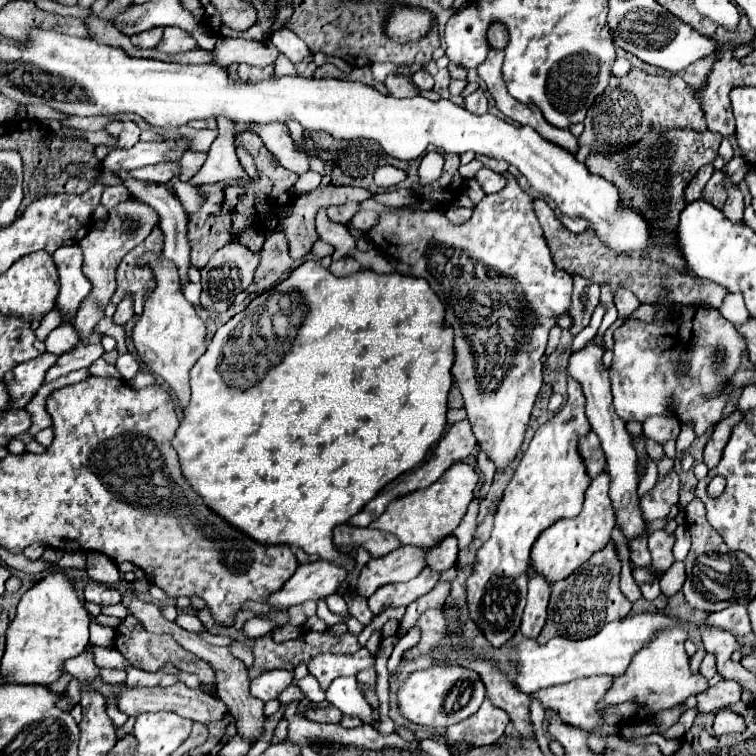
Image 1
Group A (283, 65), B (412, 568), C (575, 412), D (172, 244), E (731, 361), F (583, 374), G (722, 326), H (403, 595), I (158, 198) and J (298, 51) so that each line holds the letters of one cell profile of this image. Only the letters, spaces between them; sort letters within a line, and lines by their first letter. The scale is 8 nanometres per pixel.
A
B
C
D I
E G
F
H
J

